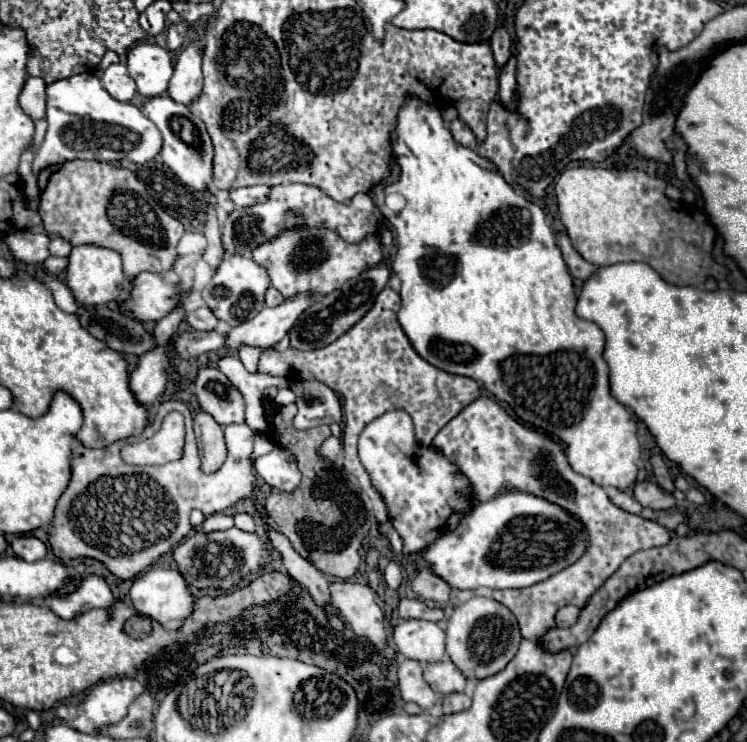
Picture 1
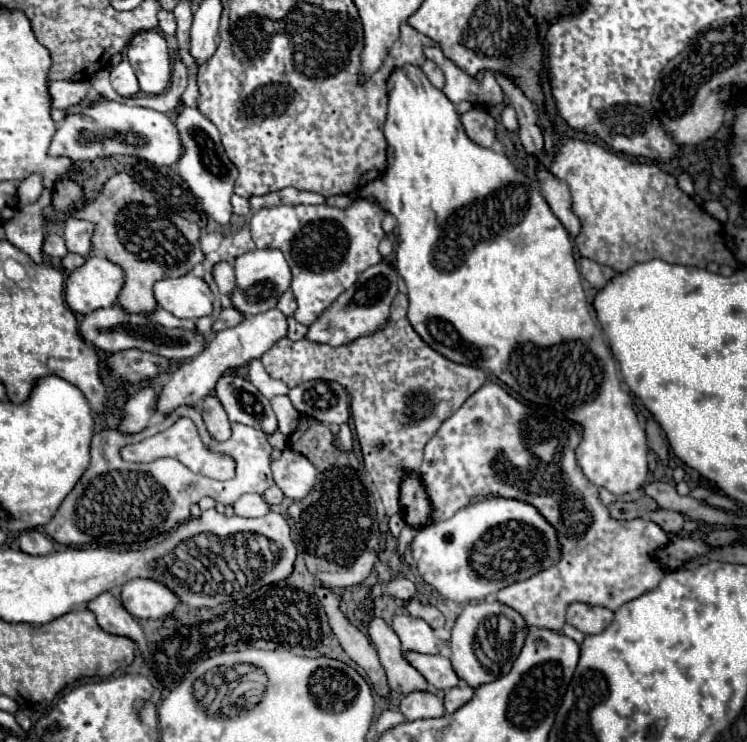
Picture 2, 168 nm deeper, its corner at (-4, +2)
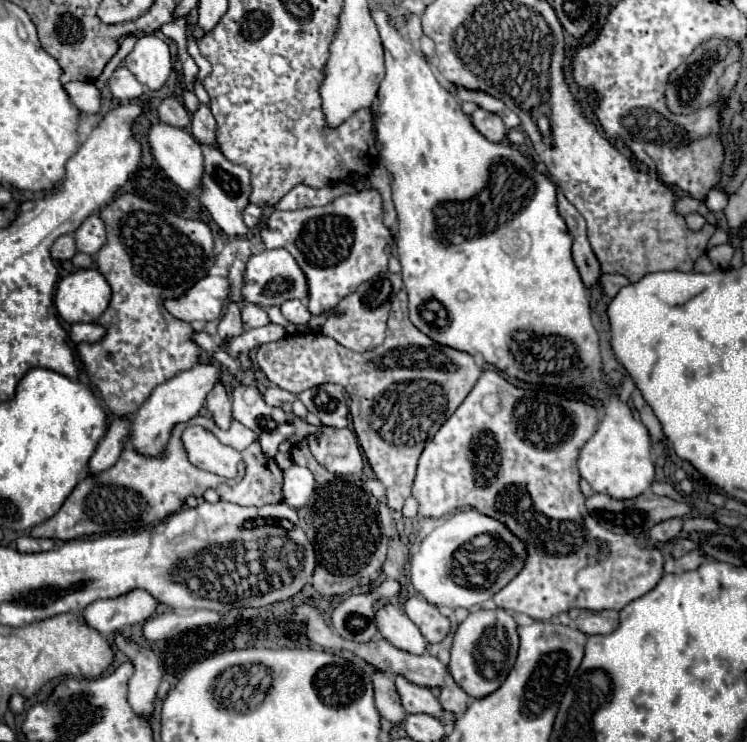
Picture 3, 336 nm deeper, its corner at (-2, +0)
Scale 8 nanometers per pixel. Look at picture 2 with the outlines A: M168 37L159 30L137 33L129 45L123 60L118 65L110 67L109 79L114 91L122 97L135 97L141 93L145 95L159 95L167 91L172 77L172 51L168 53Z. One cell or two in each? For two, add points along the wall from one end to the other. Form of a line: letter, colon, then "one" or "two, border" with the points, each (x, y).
A: two, border (125, 55), (135, 72), (142, 92)

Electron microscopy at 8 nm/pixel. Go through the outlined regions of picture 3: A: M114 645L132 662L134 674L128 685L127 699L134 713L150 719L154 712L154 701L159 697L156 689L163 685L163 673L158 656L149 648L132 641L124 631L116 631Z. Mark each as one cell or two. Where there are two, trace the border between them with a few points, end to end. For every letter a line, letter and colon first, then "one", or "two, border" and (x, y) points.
A: one

